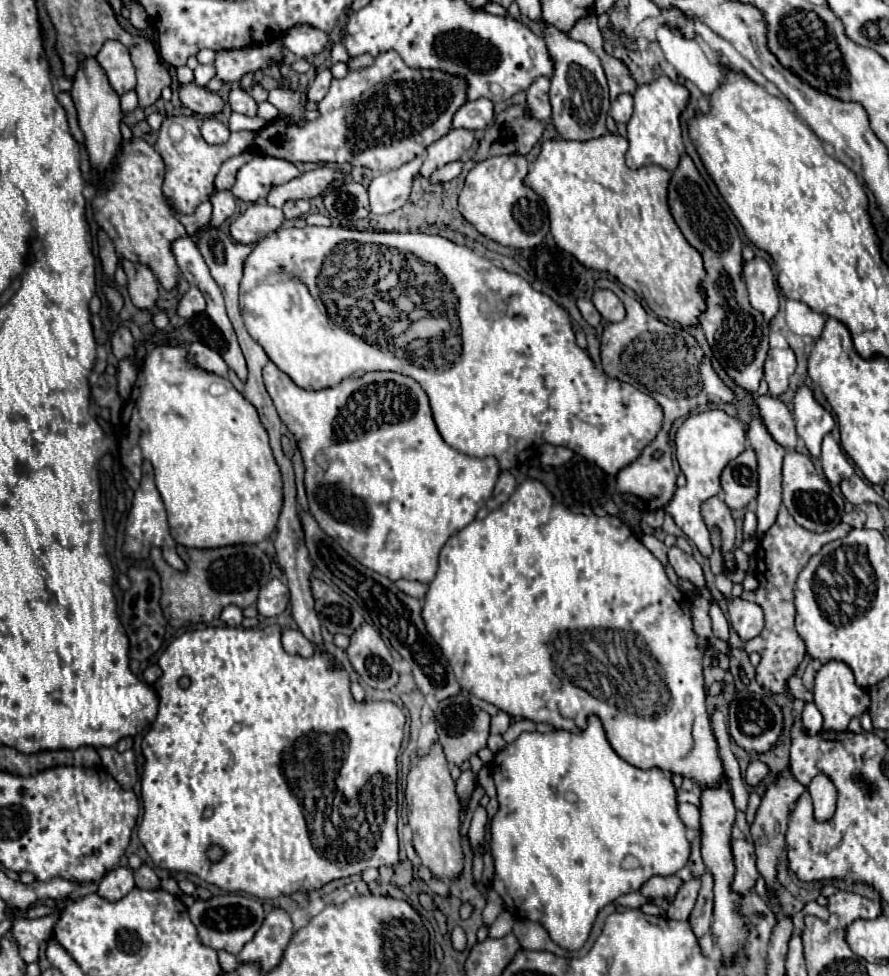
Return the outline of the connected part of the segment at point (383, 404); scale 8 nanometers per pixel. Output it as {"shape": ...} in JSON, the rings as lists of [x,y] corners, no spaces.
{"shape":[[[268,362],[264,366],[264,384],[266,390],[278,410],[278,416],[282,418],[282,422],[286,424],[286,428],[298,438],[298,448],[302,452],[302,460],[304,460],[304,468],[306,468],[306,476],[304,476],[304,484],[306,484],[306,496],[308,496],[308,506],[310,506],[310,514],[316,518],[316,522],[320,524],[320,528],[334,540],[338,540],[338,544],[342,544],[342,548],[354,558],[358,560],[362,566],[388,576],[390,580],[418,580],[428,584],[434,578],[434,572],[438,570],[438,552],[442,548],[442,544],[458,530],[464,528],[466,524],[470,524],[476,516],[476,512],[484,506],[484,502],[492,496],[494,484],[498,480],[500,474],[500,466],[498,460],[488,456],[488,458],[470,458],[466,454],[460,454],[458,450],[454,450],[452,446],[448,446],[430,412],[430,404],[428,404],[428,396],[426,392],[420,388],[420,384],[408,376],[396,374],[396,372],[366,372],[358,378],[346,378],[342,380],[338,386],[332,388],[324,388],[324,390],[302,390],[298,388],[282,370],[278,370],[278,366],[274,366],[274,362]]]}

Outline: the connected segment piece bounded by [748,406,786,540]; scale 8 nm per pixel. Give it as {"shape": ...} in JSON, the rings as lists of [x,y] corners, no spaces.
{"shape":[[[752,406],[752,422],[748,428],[748,440],[758,456],[758,540],[768,532],[774,524],[780,504],[782,504],[782,458],[786,450],[774,442],[774,438],[766,432],[762,420],[758,418],[758,410]]]}

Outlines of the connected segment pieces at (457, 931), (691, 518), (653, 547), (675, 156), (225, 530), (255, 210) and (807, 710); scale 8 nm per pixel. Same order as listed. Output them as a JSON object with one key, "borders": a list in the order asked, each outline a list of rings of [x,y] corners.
{"borders":[[[[456,926],[451,932],[451,943],[455,950],[463,951],[467,946],[466,935],[461,927]]],[[[708,410],[702,414],[692,414],[676,432],[676,458],[686,476],[686,486],[676,490],[672,500],[664,506],[664,512],[670,514],[676,526],[698,546],[704,556],[712,554],[712,544],[708,538],[708,528],[704,524],[700,506],[712,496],[720,494],[720,474],[730,460],[734,460],[744,450],[744,424],[722,410]]],[[[644,534],[644,536],[642,536],[642,542],[644,542],[644,546],[646,546],[662,564],[668,562],[668,560],[666,560],[668,548],[664,546],[664,542],[660,542],[656,536],[650,536],[650,534]]],[[[660,76],[650,84],[640,84],[634,98],[634,114],[628,120],[628,152],[626,164],[630,168],[640,168],[646,164],[658,164],[666,170],[674,170],[678,166],[680,156],[684,154],[682,130],[680,130],[680,112],[688,102],[688,90],[672,82],[668,76]]],[[[156,346],[140,364],[136,384],[132,388],[132,394],[124,406],[122,414],[122,428],[120,428],[120,460],[124,466],[124,478],[128,486],[134,490],[140,482],[140,468],[142,460],[150,460],[154,468],[154,482],[156,488],[164,500],[166,512],[168,512],[168,524],[172,538],[188,548],[220,548],[222,544],[256,544],[264,538],[268,538],[274,532],[274,520],[278,520],[278,508],[282,508],[282,478],[278,476],[278,464],[274,464],[274,456],[270,452],[266,430],[262,428],[262,422],[258,420],[258,412],[254,412],[254,406],[244,400],[244,396],[232,386],[228,378],[216,376],[212,372],[206,372],[198,366],[192,366],[186,360],[186,346]]],[[[252,204],[244,214],[240,214],[232,226],[230,236],[242,244],[256,244],[266,234],[278,230],[284,222],[284,214],[280,208],[268,204]]],[[[806,702],[804,710],[802,710],[802,724],[804,730],[808,734],[818,734],[822,730],[822,716],[818,712],[818,708],[814,706],[814,702]]]]}

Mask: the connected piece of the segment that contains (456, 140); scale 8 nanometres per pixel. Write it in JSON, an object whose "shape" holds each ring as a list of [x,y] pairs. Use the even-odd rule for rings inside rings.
{"shape":[[[452,128],[446,136],[442,136],[438,142],[434,142],[426,148],[424,164],[414,178],[429,177],[436,168],[440,168],[448,162],[460,160],[462,156],[466,156],[472,142],[474,142],[474,136],[470,130]]]}

